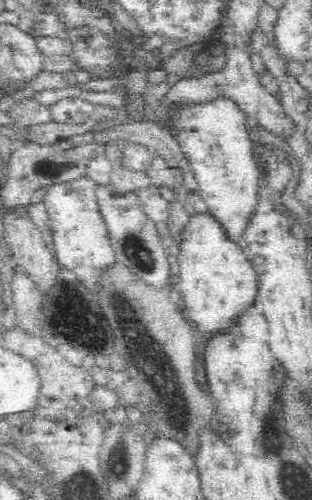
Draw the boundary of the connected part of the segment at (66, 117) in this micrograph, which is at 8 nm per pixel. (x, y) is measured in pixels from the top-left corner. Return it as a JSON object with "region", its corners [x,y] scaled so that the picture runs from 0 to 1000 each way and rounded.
{"region":[[[218,192],[147,214],[167,242],[263,250],[282,244],[298,222],[295,212],[295,206],[256,192]]]}

